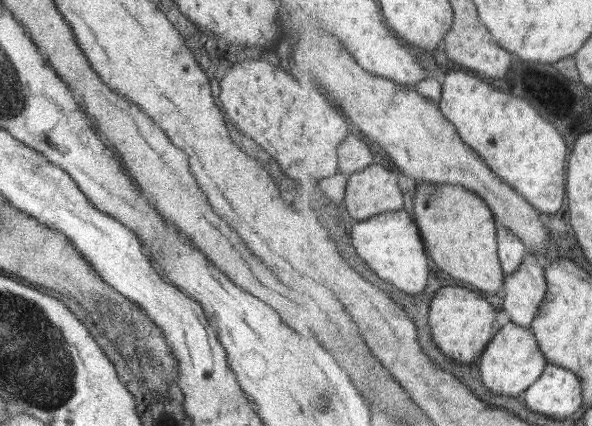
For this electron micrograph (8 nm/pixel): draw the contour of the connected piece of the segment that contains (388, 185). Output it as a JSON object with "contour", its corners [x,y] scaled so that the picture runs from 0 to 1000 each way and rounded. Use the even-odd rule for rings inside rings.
{"contour":[[[647,385],[596,406],[583,493],[598,514],[618,519],[639,502],[681,493],[688,479],[674,413]]]}

